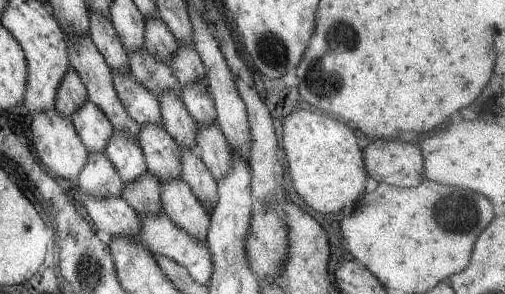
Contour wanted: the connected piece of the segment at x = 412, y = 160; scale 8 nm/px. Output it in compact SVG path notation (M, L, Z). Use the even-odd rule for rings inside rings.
M378 139L362 149L365 169L379 183L414 188L424 179L424 160L419 145Z

